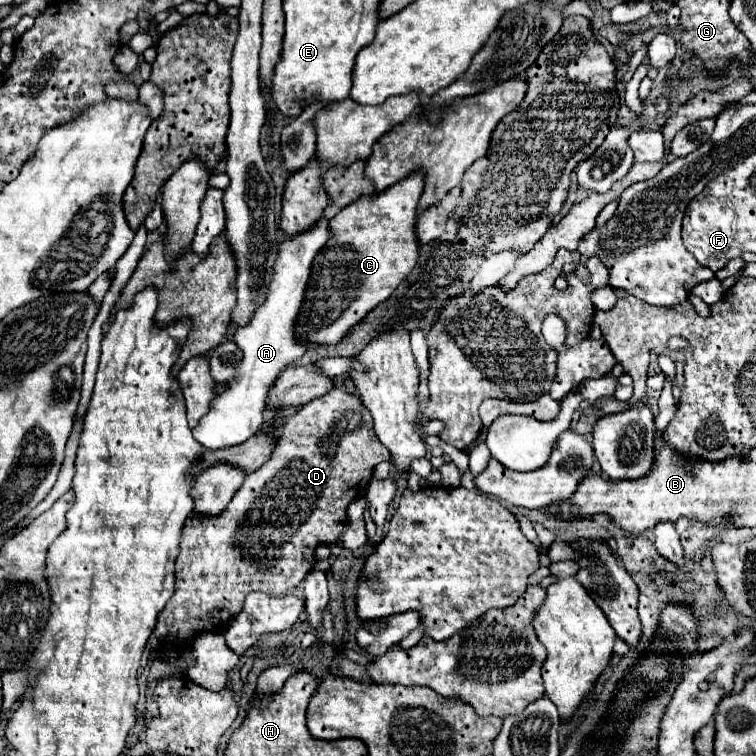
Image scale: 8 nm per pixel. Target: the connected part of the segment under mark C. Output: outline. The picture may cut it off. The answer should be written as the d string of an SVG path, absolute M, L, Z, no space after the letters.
M408 175L404 183L388 187L384 195L366 195L332 217L332 237L320 249L312 265L312 275L298 317L296 335L306 343L338 343L348 329L366 317L378 303L386 301L402 279L414 269L420 243L416 239L416 219L424 175Z

